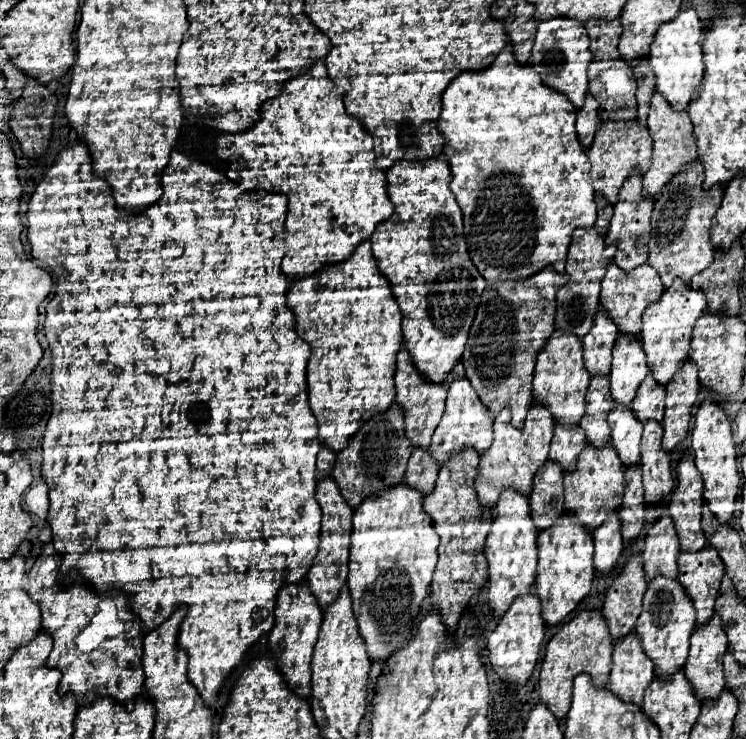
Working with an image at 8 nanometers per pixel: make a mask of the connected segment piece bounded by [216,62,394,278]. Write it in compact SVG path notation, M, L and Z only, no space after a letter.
M316 62L306 74L286 82L280 96L272 98L272 102L264 102L260 122L256 122L254 128L240 134L220 134L216 140L216 156L220 162L230 162L226 176L232 182L240 184L248 192L286 192L288 250L286 260L282 260L282 272L288 278L304 278L304 274L316 274L316 270L328 262L342 262L394 212L386 194L386 174L374 166L374 140L356 116L346 114L342 98L336 96L334 90L334 82L324 72L324 62Z

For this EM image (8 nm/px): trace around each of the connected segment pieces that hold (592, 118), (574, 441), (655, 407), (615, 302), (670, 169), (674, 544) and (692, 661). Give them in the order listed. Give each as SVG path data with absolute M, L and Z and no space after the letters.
M592 94L586 96L582 110L578 110L578 118L576 118L576 134L580 138L580 144L584 148L590 148L596 130L600 128L600 120L598 120L598 102L592 98Z
M562 424L554 426L554 438L550 448L550 458L562 466L564 472L572 470L580 450L586 446L586 436L580 426L564 428Z
M648 374L646 380L640 384L638 394L636 394L636 398L630 406L632 406L632 412L636 412L636 418L640 418L640 422L646 422L646 420L662 422L662 416L664 416L664 386L660 386L652 378L652 374Z
M614 262L608 266L606 276L602 280L602 294L600 294L600 304L606 310L606 314L610 314L612 322L618 326L620 334L632 336L632 338L640 338L640 330L642 330L642 314L644 310L660 300L660 294L664 292L664 286L660 282L660 276L656 274L656 270L648 264L638 266L632 270L632 274L620 270Z
M658 92L652 96L650 114L648 114L648 132L654 142L654 148L652 148L652 166L644 174L644 196L658 198L662 186L668 184L672 176L684 172L686 166L696 158L696 140L692 130L694 126L688 118L688 112L674 112Z
M670 516L660 518L646 536L646 548L642 552L644 558L644 572L646 580L650 582L654 576L678 576L678 536Z
M718 614L704 626L698 626L690 638L690 656L684 664L684 674L692 682L700 702L716 700L724 690L722 658L728 642Z

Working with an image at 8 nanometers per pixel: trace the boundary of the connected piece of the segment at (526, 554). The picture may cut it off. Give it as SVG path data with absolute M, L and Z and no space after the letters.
M504 490L496 508L494 508L494 524L488 534L484 556L488 560L488 606L494 612L494 618L500 620L510 604L518 598L530 592L536 578L536 538L538 530L534 528L532 516L530 516L530 504L528 498L522 494L516 494L514 490Z

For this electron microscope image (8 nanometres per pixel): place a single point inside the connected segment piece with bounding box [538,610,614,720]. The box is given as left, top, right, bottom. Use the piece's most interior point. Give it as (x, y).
(583, 646)

